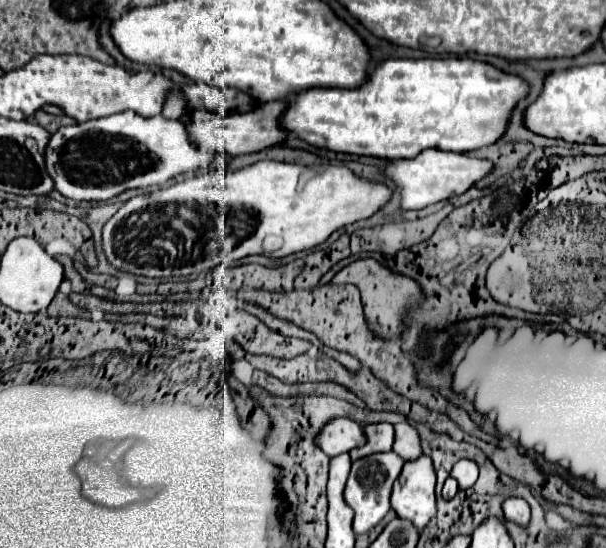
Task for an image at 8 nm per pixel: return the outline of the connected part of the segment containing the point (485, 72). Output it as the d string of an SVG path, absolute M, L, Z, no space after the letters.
M389 59L375 67L365 85L357 89L309 89L291 99L281 125L309 145L341 153L383 159L413 159L423 149L467 153L493 145L507 131L515 105L527 97L529 83L491 63L473 59Z

